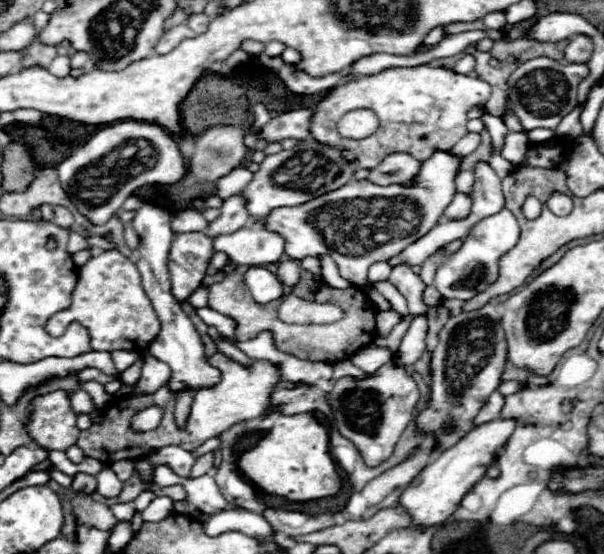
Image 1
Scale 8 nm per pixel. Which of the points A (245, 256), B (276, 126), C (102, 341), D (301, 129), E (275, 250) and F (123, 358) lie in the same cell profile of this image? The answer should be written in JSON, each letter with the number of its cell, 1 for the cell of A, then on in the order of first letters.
{"A":1,"B":2,"C":3,"D":2,"E":1,"F":4}

